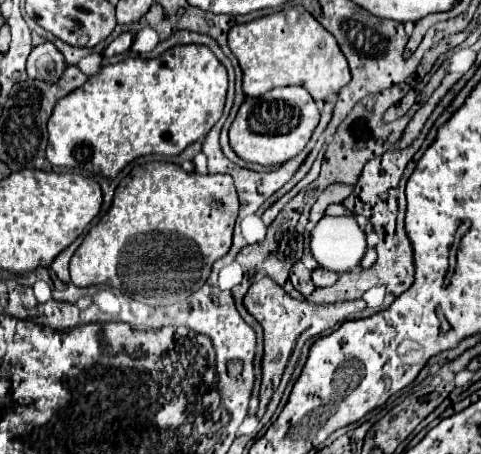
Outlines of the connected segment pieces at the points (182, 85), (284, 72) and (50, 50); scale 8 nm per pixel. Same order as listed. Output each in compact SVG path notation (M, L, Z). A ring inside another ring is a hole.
M184 44L162 52L158 58L128 58L118 64L106 64L84 86L58 100L48 122L46 156L54 166L76 168L82 174L116 178L132 160L146 154L178 156L188 144L204 138L220 120L228 88L228 72L208 46Z
M290 6L276 14L234 26L228 34L228 44L244 72L246 96L258 98L272 88L296 84L304 86L316 102L324 102L350 82L350 68L336 38L302 6Z
M44 42L32 48L26 64L28 76L44 82L56 82L62 76L64 68L66 68L66 62L52 42Z

